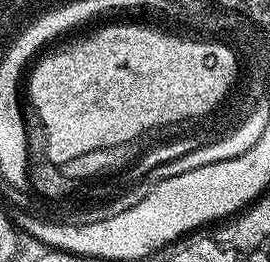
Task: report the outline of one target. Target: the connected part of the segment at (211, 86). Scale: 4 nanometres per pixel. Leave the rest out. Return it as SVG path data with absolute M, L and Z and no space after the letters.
M102 24L99 30L94 30L91 34L86 34L83 38L78 38L75 42L70 42L67 46L62 46L59 50L52 51L47 58L39 57L33 63L33 66L35 65L34 71L30 74L30 102L34 105L34 110L38 113L39 120L42 121L43 132L46 133L47 159L45 161L55 168L60 168L68 160L81 156L84 152L96 152L96 148L112 148L116 144L124 144L125 142L141 139L143 137L141 134L145 130L154 130L157 126L168 125L169 122L186 122L189 118L205 119L210 106L218 101L223 91L226 90L226 86L239 81L239 55L234 54L230 47L226 50L212 50L212 48L218 47L196 44L195 41L176 40L174 36L166 38L163 34L153 34L147 30L127 29L123 24L119 29L113 29L108 24Z

